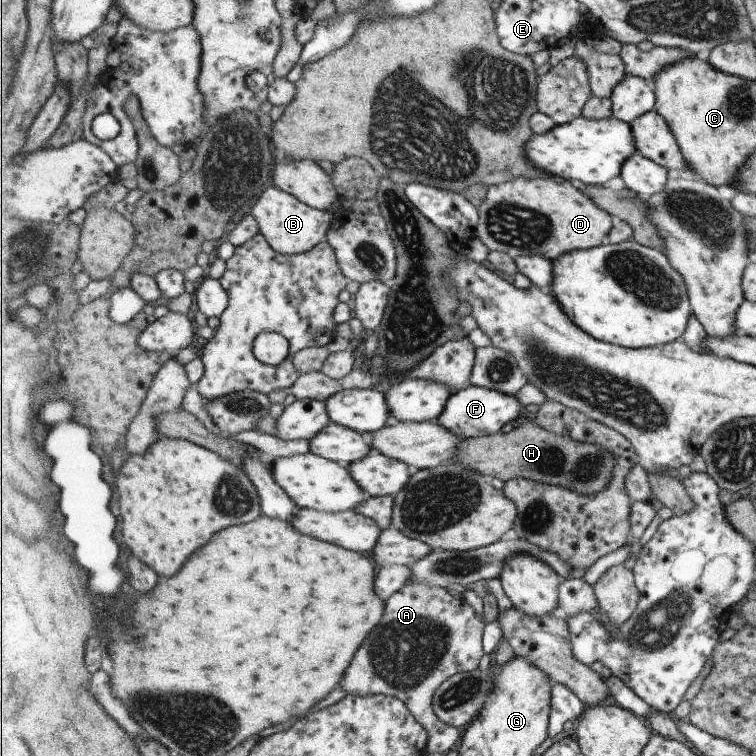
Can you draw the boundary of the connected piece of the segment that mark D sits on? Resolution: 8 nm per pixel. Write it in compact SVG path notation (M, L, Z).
M515 178L507 184L490 186L485 202L479 209L478 236L487 244L491 251L505 251L514 259L525 255L535 255L548 258L555 262L567 252L587 250L606 242L607 236L613 230L614 217L597 206L581 187L577 188L572 181L557 178Z

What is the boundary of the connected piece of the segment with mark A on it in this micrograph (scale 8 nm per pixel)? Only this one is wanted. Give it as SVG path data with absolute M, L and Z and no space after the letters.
M408 584L386 602L386 614L383 620L379 622L377 629L365 638L358 654L355 654L355 660L351 662L346 674L343 674L343 680L338 688L351 696L385 694L385 696L394 696L403 700L410 707L415 718L418 718L418 721L427 729L429 734L427 751L442 752L445 755L457 749L464 730L439 720L432 706L432 699L443 682L451 680L456 674L479 668L481 658L485 656L483 632L485 632L483 618L467 600L463 600L463 597L457 598L449 594L445 588L437 588L437 586Z

